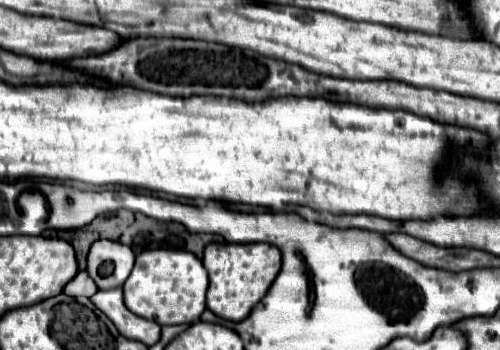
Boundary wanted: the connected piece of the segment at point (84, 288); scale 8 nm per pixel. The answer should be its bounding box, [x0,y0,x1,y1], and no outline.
[63,272,97,298]

